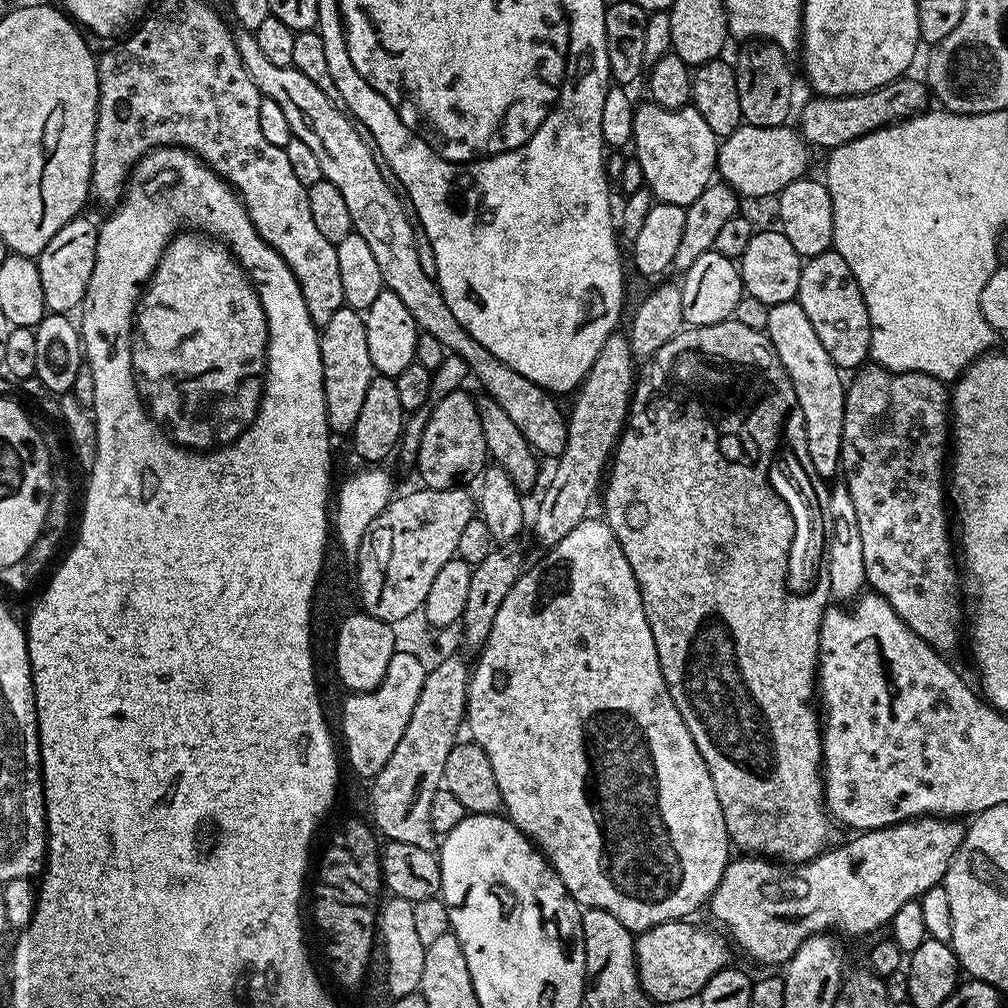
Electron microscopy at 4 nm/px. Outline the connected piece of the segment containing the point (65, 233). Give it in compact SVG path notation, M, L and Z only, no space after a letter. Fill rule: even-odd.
M81 214L75 220L66 222L66 226L62 226L62 230L58 230L58 234L54 234L54 238L50 238L50 242L46 242L46 246L42 249L39 256L35 257L38 274L42 274L44 307L49 313L72 314L75 308L77 311L84 303L85 294L88 293L90 278L97 273L96 255L98 254L100 229L97 221L87 220L86 216Z

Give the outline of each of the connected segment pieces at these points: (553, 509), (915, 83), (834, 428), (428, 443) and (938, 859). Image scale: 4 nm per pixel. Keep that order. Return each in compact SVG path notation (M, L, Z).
M620 330L613 332L610 338L606 338L602 350L598 350L594 366L590 366L588 377L575 393L576 405L572 408L572 416L570 412L567 417L566 450L555 461L556 473L536 508L536 521L530 524L530 528L536 531L537 542L544 544L545 549L562 542L562 538L566 538L566 534L570 534L578 522L585 520L589 515L588 503L595 496L597 499L602 477L628 418L634 391L632 363L634 357L627 335Z
M901 78L882 86L877 92L863 92L857 96L813 95L800 112L798 131L813 149L831 150L854 138L865 136L868 132L874 132L883 125L891 124L897 118L923 113L930 104L925 81L908 79Z
M796 300L769 307L766 335L794 386L794 394L798 394L798 406L802 410L806 426L806 442L810 446L810 462L814 462L814 470L818 470L824 481L831 481L831 476L841 471L840 451L846 391L845 381L840 381L841 369L836 367L830 354L826 354L822 342L818 342L818 334L814 334L814 326L810 326L806 310L802 310Z
M464 390L448 393L434 404L429 421L425 424L420 440L420 449L414 461L420 467L420 476L425 488L454 488L467 476L475 477L486 467L488 447L482 434L482 422L478 418L476 401Z
M921 816L914 820L903 820L890 828L860 832L853 835L856 836L853 840L837 848L829 847L822 855L804 864L785 866L756 854L741 855L741 860L729 859L722 882L714 890L710 901L712 916L717 920L717 925L724 924L720 926L730 937L731 943L737 949L740 947L750 959L760 964L784 966L804 940L812 935L835 930L848 936L864 936L883 924L885 927L908 900L923 896L943 881L958 846L964 841L965 831L965 825L959 819Z

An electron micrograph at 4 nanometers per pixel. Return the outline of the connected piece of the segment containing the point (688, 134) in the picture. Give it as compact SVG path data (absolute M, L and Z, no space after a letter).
M651 102L639 105L634 114L632 144L636 148L634 159L642 166L645 185L651 188L659 203L687 208L717 175L718 138L694 107L663 108Z

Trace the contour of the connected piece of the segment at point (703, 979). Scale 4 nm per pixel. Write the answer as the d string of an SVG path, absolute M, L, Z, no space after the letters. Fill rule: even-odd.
M688 918L662 922L635 937L636 973L642 990L657 1005L680 1004L691 996L699 997L710 977L729 967L733 952L729 937L715 927L699 928L692 922Z

